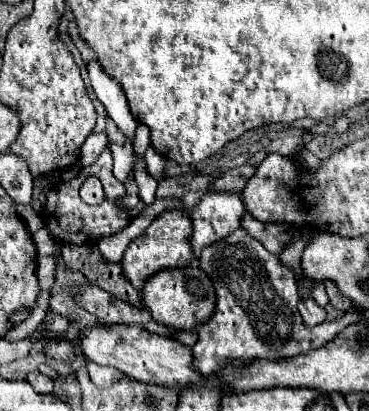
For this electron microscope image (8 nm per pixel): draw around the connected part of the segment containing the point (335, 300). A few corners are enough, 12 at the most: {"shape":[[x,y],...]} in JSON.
{"shape":[[325,281],[329,303],[349,311],[353,303],[341,295],[333,281]]}

